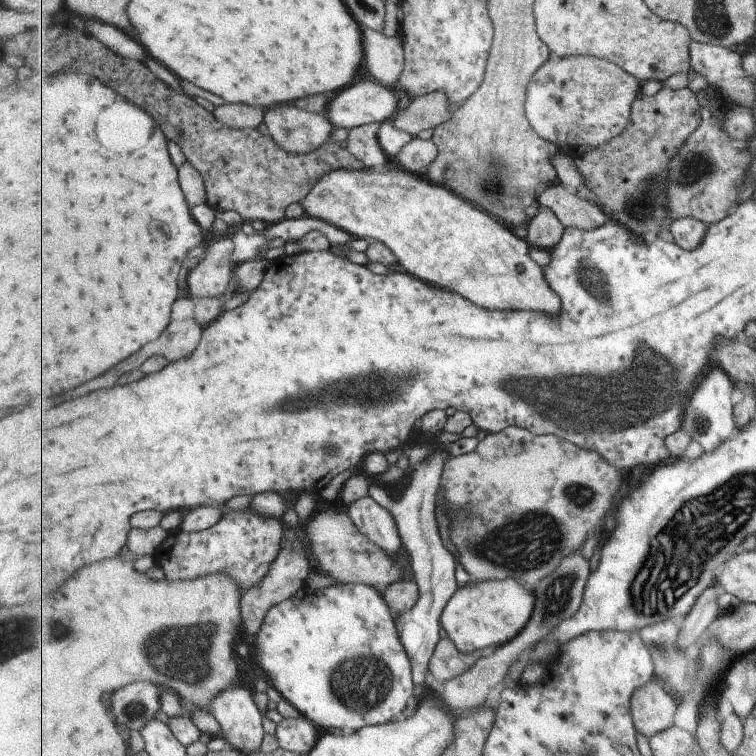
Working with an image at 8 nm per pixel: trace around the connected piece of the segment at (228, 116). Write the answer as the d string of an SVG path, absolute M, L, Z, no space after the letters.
M227 103L215 108L215 116L232 129L257 129L264 122L265 109L241 103Z

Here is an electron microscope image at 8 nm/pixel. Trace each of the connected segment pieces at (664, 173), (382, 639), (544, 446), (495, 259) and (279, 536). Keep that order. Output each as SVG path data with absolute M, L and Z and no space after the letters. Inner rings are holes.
M689 86L670 90L663 87L656 95L639 96L633 104L629 125L619 137L612 138L601 145L579 155L575 161L578 170L584 176L585 192L609 214L612 220L621 223L641 239L653 242L655 238L668 228L670 210L667 192L670 162L686 145L688 138L702 125L702 106L700 96Z
M344 583L335 588L326 588L311 594L313 590L306 588L302 594L289 599L286 603L274 606L267 615L265 622L262 624L262 632L257 638L257 662L259 662L262 670L266 673L266 680L270 686L273 686L281 696L285 697L297 710L300 710L303 716L311 719L315 724L325 728L325 730L342 730L345 735L353 734L358 730L363 730L366 726L384 725L388 722L395 722L395 719L403 719L403 710L407 710L407 706L411 706L411 702L419 700L422 690L415 686L415 677L410 656L405 652L397 626L393 622L394 613L390 606L386 603L383 591L359 583ZM337 694L345 696L343 702L337 698Z
M523 427L506 428L498 433L488 433L479 443L475 452L467 454L467 456L451 458L447 462L443 482L441 482L441 490L445 492L445 498L447 498L449 516L453 516L453 522L449 522L448 525L451 542L457 549L463 566L473 576L473 583L515 578L520 583L525 580L525 582L529 582L534 586L542 578L549 577L551 573L554 573L565 556L577 552L583 546L583 542L591 536L591 532L599 532L597 528L603 524L607 512L611 510L613 498L617 494L615 490L619 490L619 488L621 488L621 469L614 464L609 464L599 451L585 450L557 435L539 436Z
M343 168L327 173L301 203L307 215L343 229L351 233L353 238L384 242L409 274L415 274L425 282L455 290L465 298L471 298L471 302L477 306L489 310L537 310L555 316L562 312L562 298L553 290L544 268L531 258L526 239L517 238L507 224L497 222L475 204L459 198L451 189L441 187L429 178L403 168L389 171Z
M245 508L226 511L221 520L204 531L188 533L177 530L168 533L155 556L155 564L166 572L171 582L193 580L197 577L223 573L238 582L243 597L247 591L258 587L269 575L282 550L286 531L281 520Z

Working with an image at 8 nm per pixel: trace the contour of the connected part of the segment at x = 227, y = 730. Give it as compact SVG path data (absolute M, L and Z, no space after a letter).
M233 688L222 692L212 702L211 713L222 726L222 734L229 746L245 754L259 751L265 730L261 712L249 690Z

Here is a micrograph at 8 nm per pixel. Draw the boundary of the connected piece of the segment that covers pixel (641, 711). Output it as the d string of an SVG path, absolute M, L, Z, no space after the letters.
M653 679L632 697L632 715L638 732L650 739L673 726L678 702Z

